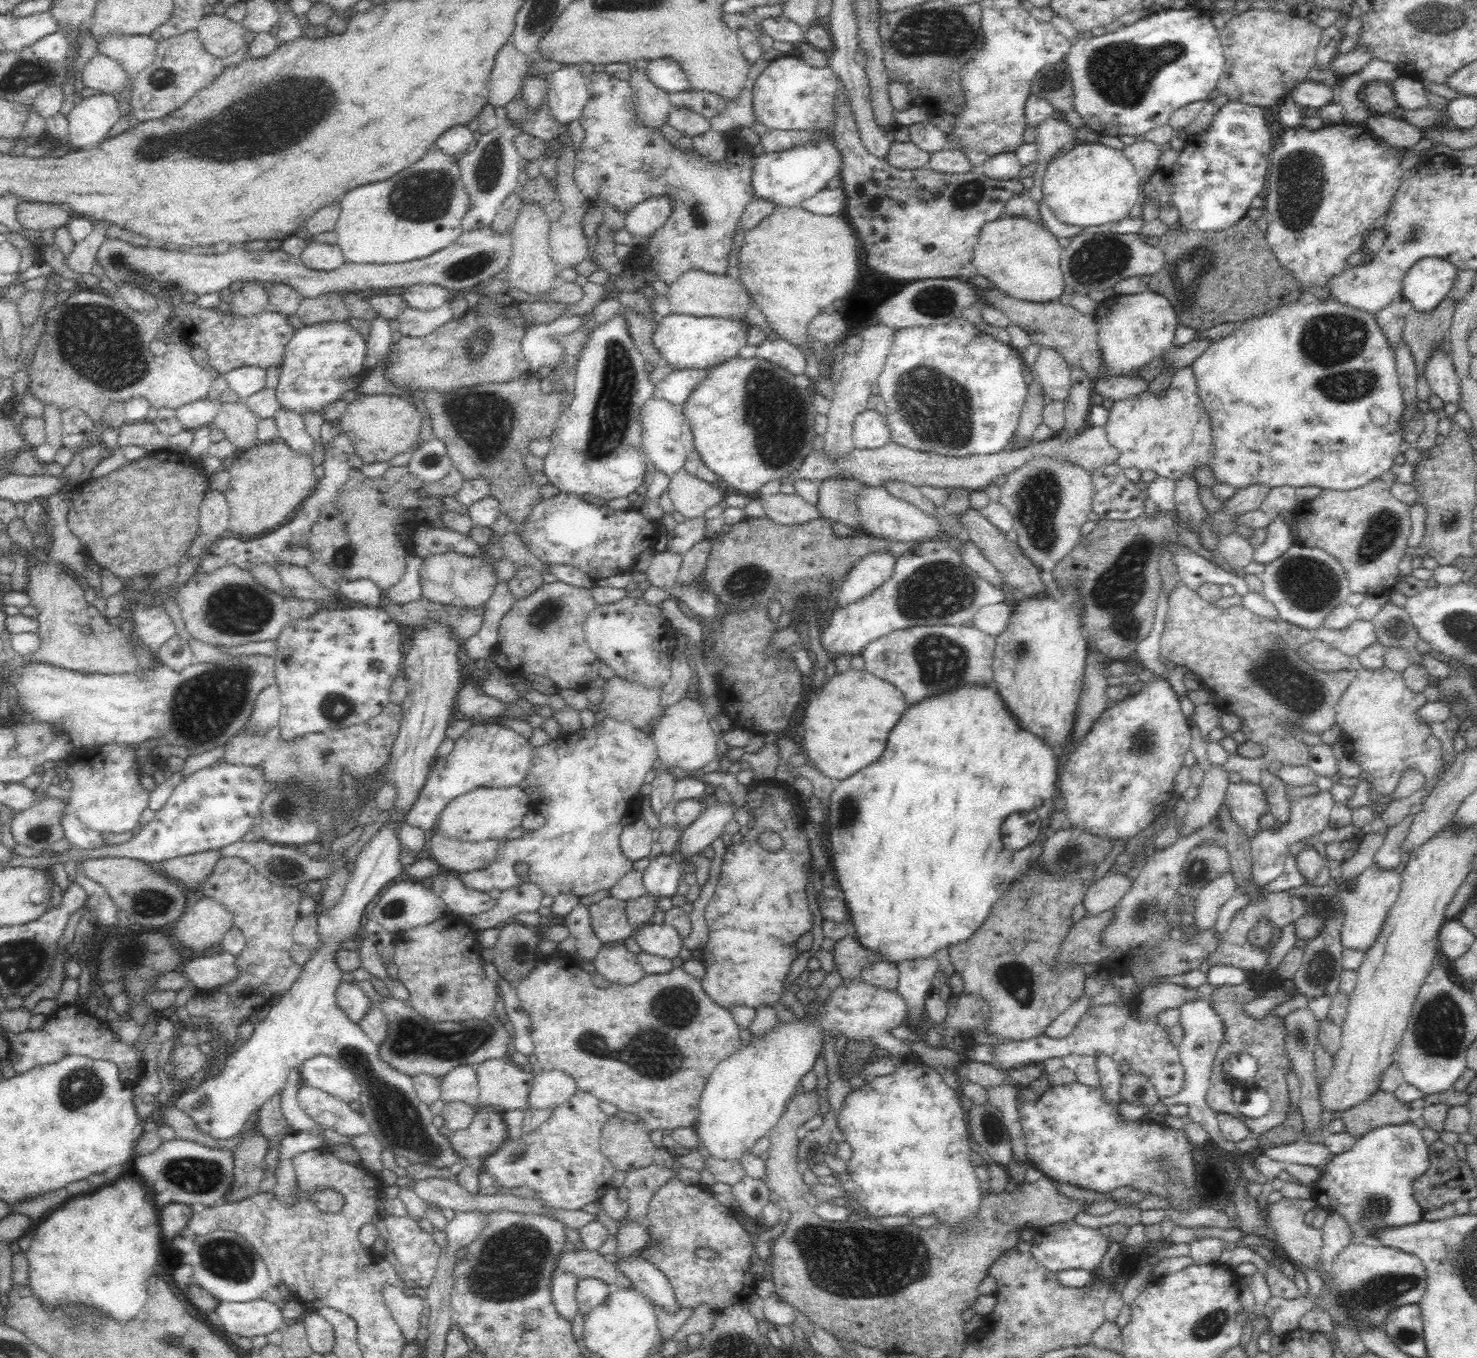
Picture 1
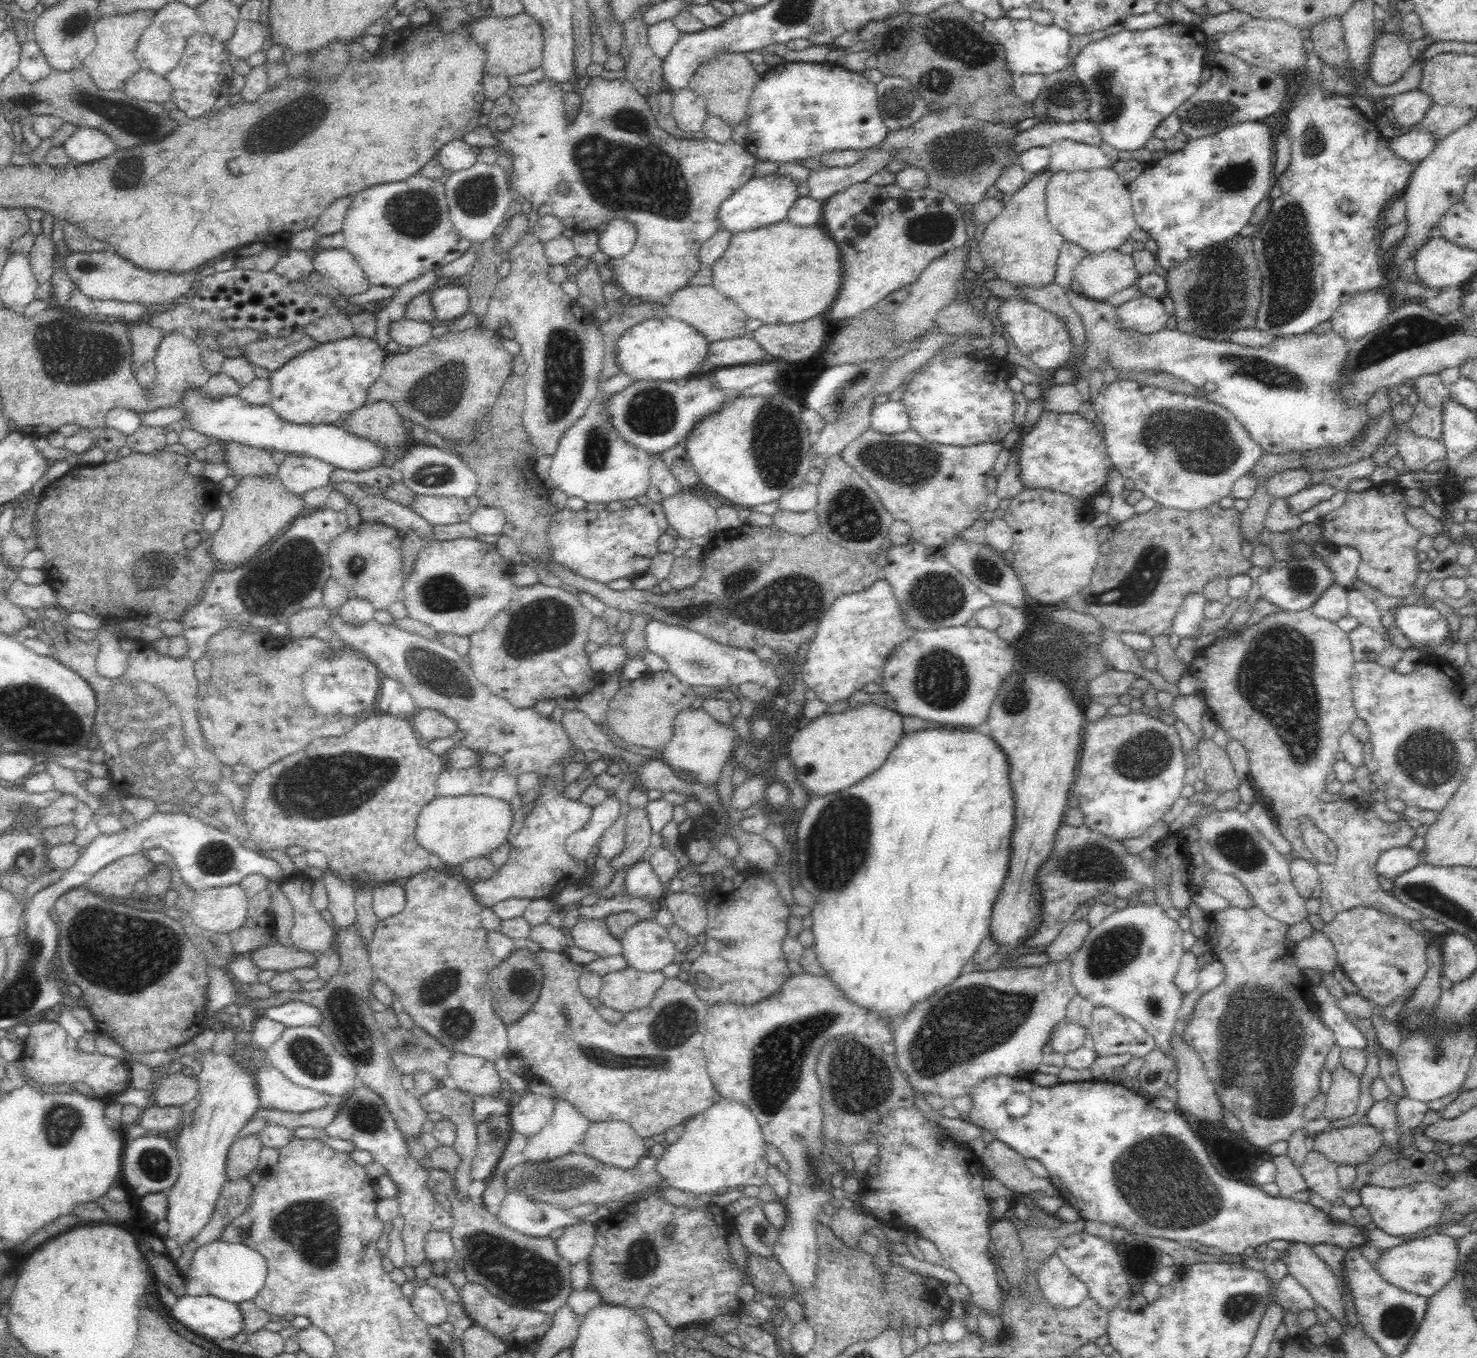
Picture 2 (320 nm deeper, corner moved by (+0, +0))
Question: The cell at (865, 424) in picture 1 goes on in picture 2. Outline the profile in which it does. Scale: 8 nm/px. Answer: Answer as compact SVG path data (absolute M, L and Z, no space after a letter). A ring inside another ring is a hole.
M889 400L871 409L870 427L882 434L898 434L911 429L908 411L902 401Z

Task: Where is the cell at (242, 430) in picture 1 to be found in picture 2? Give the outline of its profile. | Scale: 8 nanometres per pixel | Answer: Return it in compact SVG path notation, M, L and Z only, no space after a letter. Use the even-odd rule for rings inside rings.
M240 443L224 445L224 461L236 479L278 476L279 466L274 462L271 453Z

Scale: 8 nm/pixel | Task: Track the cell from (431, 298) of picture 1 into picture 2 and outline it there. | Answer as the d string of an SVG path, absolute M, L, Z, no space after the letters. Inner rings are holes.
M465 286L435 287L432 291L431 303L434 307L435 318L450 323L469 311L470 294Z

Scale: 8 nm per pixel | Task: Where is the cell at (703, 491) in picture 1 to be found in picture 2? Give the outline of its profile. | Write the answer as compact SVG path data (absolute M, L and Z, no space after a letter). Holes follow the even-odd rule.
M684 489L665 498L662 502L668 525L677 532L678 537L702 542L702 538L717 531L715 508L702 497L692 496L692 490Z

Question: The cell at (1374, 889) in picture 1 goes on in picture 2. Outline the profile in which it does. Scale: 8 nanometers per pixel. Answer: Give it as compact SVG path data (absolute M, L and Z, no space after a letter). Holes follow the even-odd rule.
M1408 844L1384 851L1378 857L1375 867L1378 874L1382 874L1386 878L1394 878L1394 876L1418 866L1418 864L1420 864L1418 851Z

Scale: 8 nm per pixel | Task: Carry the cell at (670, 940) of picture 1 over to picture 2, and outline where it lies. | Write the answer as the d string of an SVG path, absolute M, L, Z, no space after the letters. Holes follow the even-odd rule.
M654 918L638 921L634 926L626 929L620 939L621 955L626 959L626 966L632 967L640 972L656 972L664 966L674 962L674 943L670 938L667 928L658 924Z

